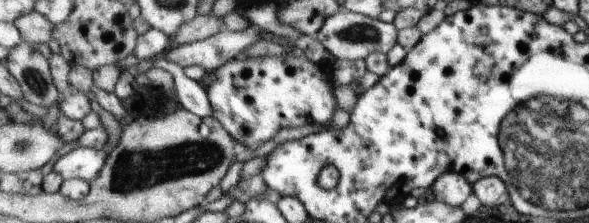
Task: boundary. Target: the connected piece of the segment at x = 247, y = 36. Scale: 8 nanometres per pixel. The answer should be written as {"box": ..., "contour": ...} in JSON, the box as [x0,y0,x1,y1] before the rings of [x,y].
{"box":[165,25,264,71],"contour":[[[252,25],[240,32],[223,30],[205,41],[173,45],[165,58],[181,68],[198,65],[205,71],[215,71],[228,61],[243,57],[245,48],[255,44],[262,31],[264,30]]]}

